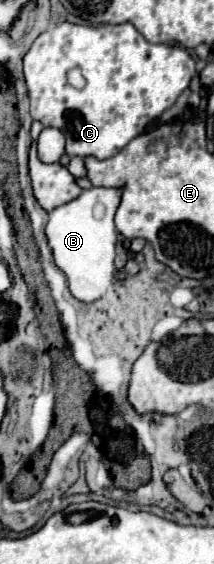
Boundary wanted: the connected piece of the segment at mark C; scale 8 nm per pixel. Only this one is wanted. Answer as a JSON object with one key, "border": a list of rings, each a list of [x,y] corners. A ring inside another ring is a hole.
{"border":[[[60,23],[44,31],[34,41],[24,59],[24,75],[32,119],[38,119],[44,127],[60,129],[66,135],[66,153],[70,157],[114,157],[134,137],[138,137],[154,119],[158,119],[168,107],[174,105],[178,95],[190,85],[194,73],[196,63],[186,49],[176,45],[148,43],[130,23],[100,26]],[[74,67],[82,69],[84,87],[74,87],[68,83],[68,71]]]}

